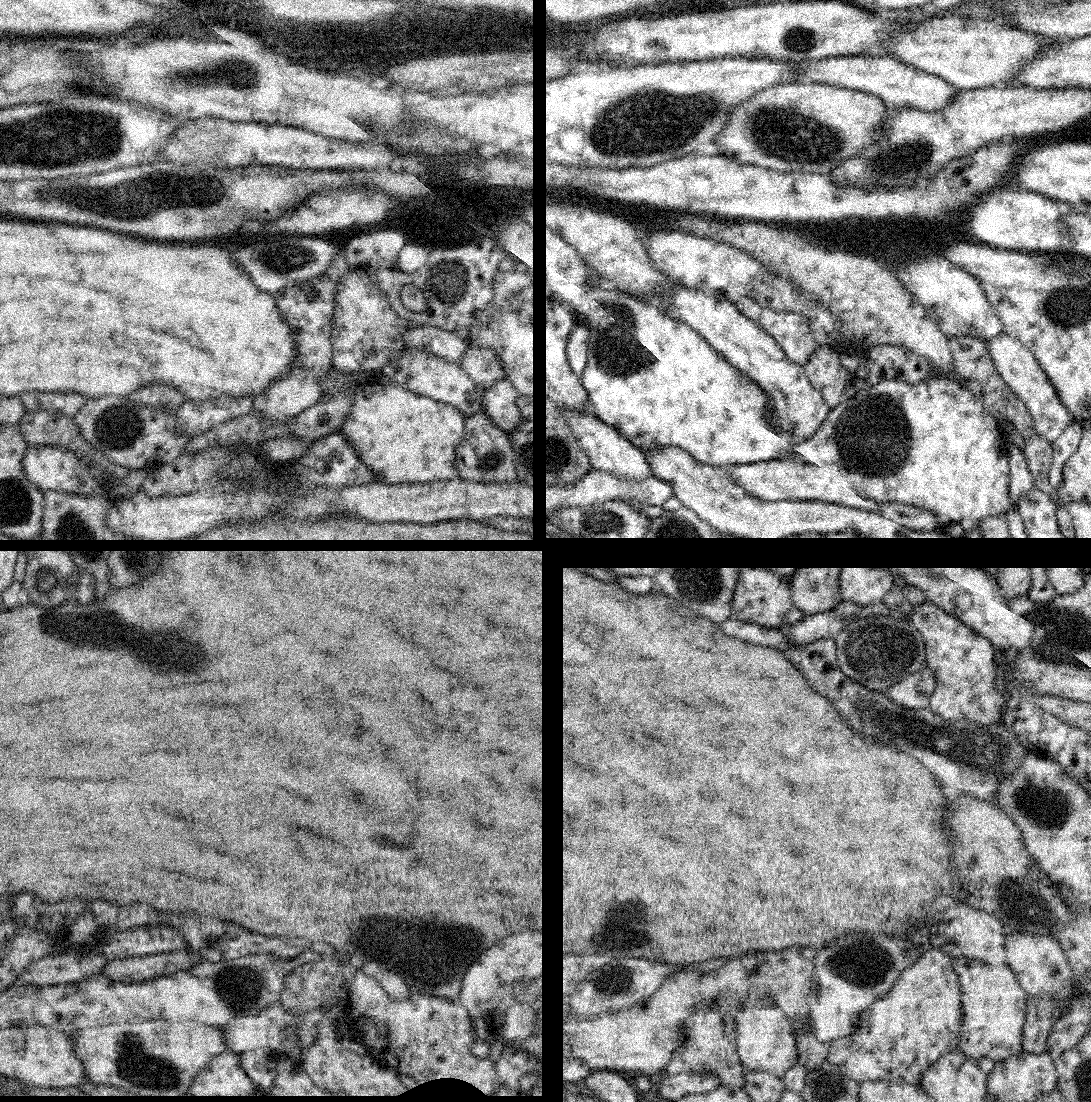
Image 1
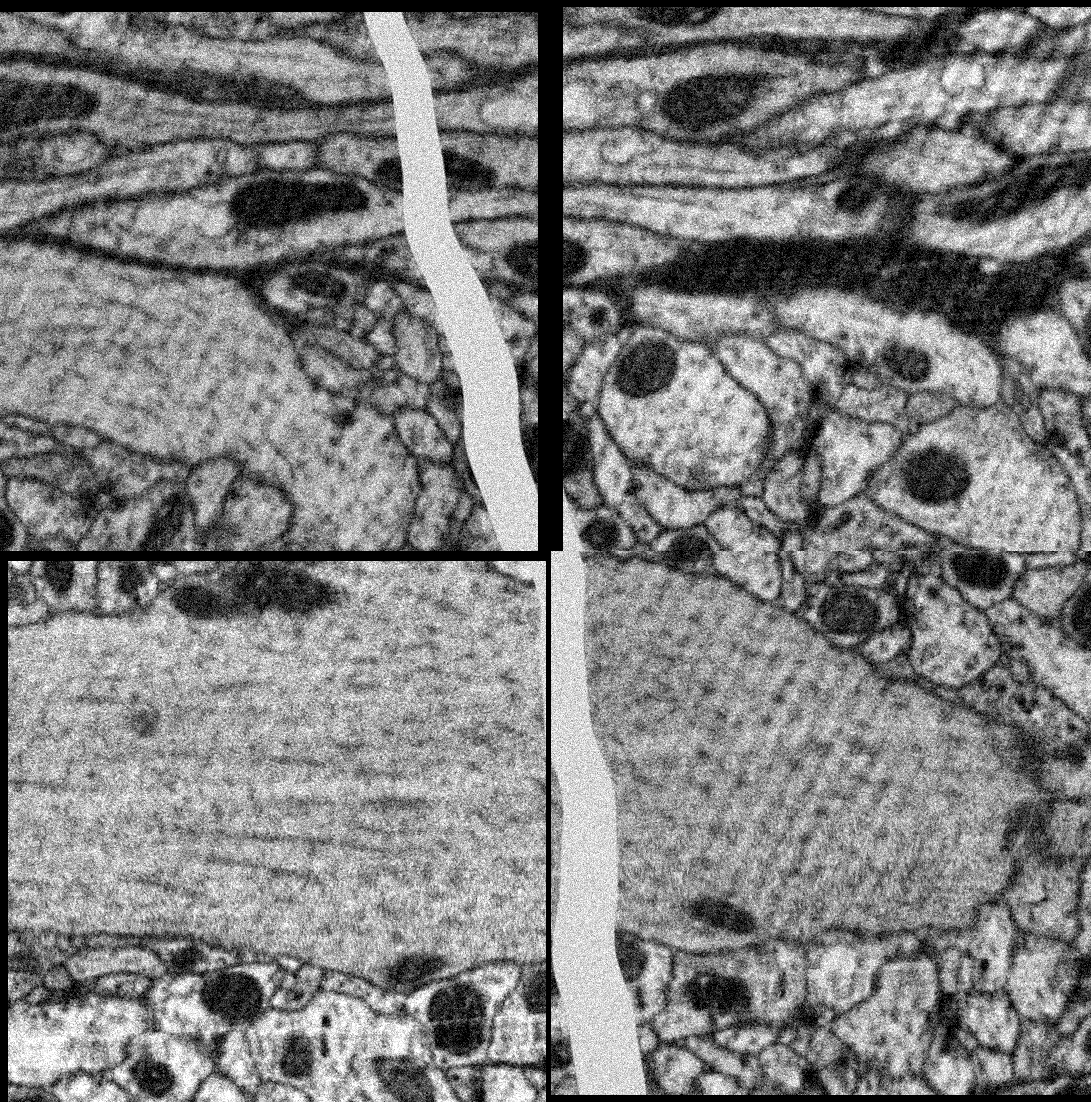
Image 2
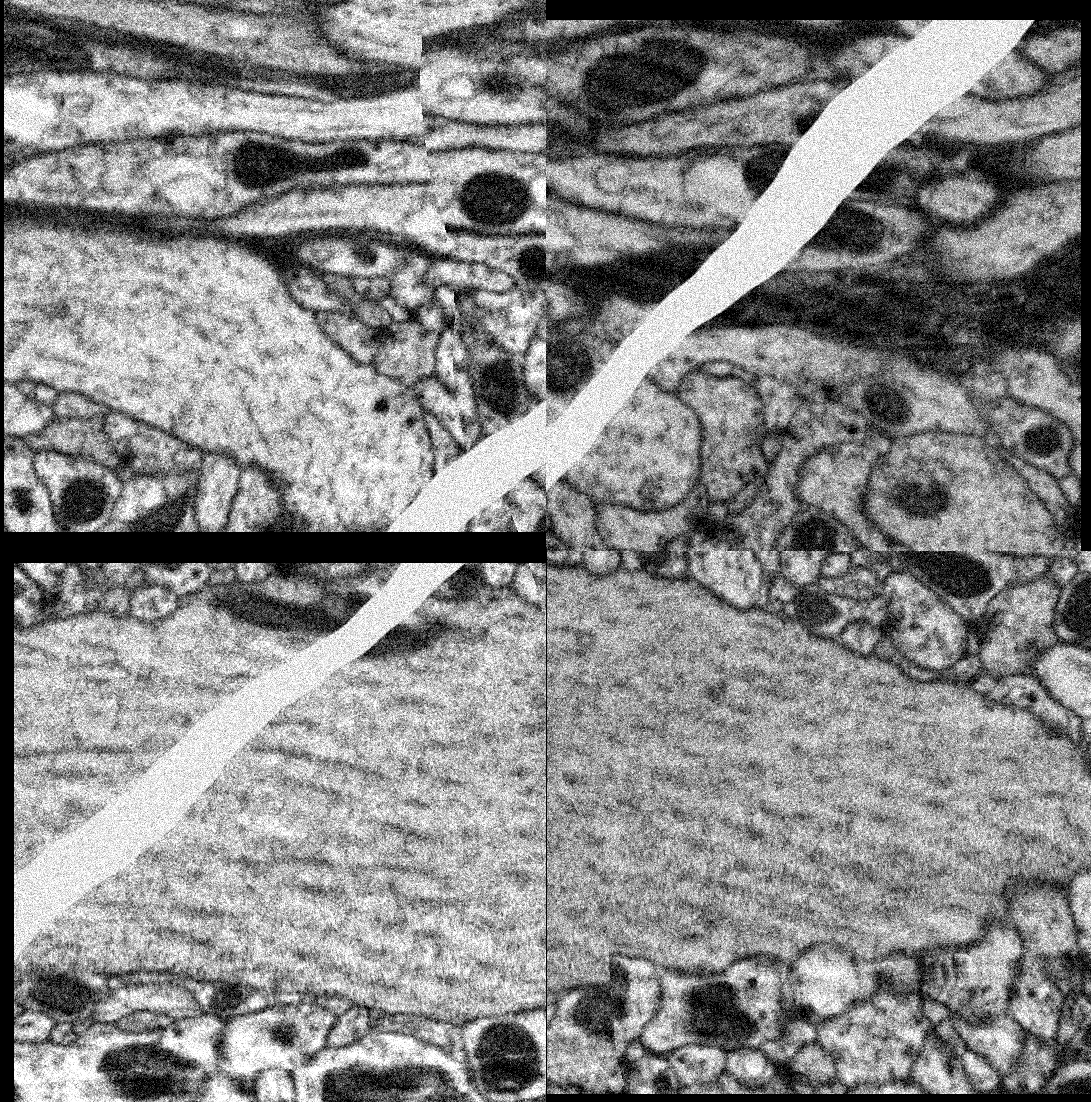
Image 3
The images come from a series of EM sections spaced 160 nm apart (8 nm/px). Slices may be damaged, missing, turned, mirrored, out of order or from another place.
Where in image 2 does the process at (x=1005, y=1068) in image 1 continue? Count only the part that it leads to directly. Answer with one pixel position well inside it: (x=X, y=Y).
(x=992, y=1068)

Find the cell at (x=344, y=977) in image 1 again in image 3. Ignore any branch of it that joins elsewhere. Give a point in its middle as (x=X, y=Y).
(x=353, y=1026)

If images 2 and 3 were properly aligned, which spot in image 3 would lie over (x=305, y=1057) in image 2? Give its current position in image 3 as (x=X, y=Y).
(x=357, y=1095)

